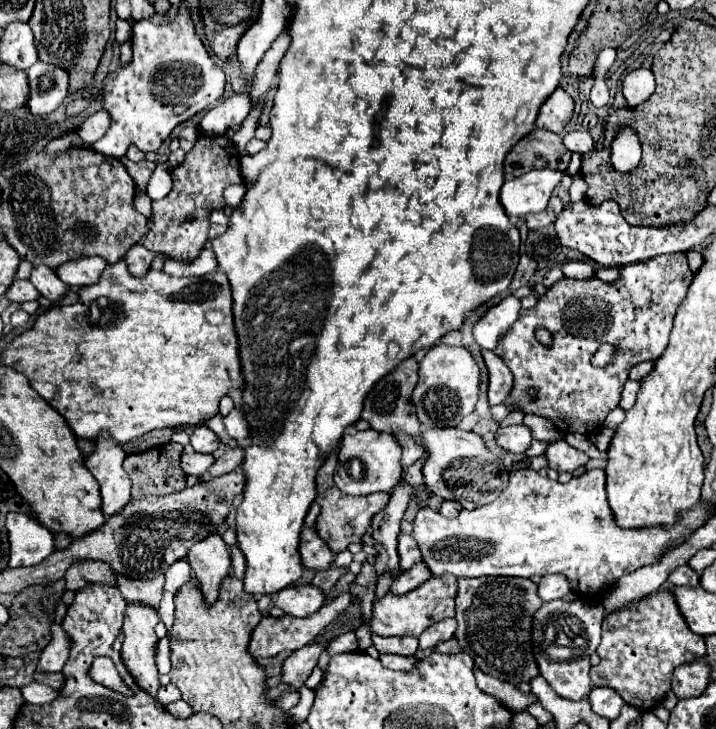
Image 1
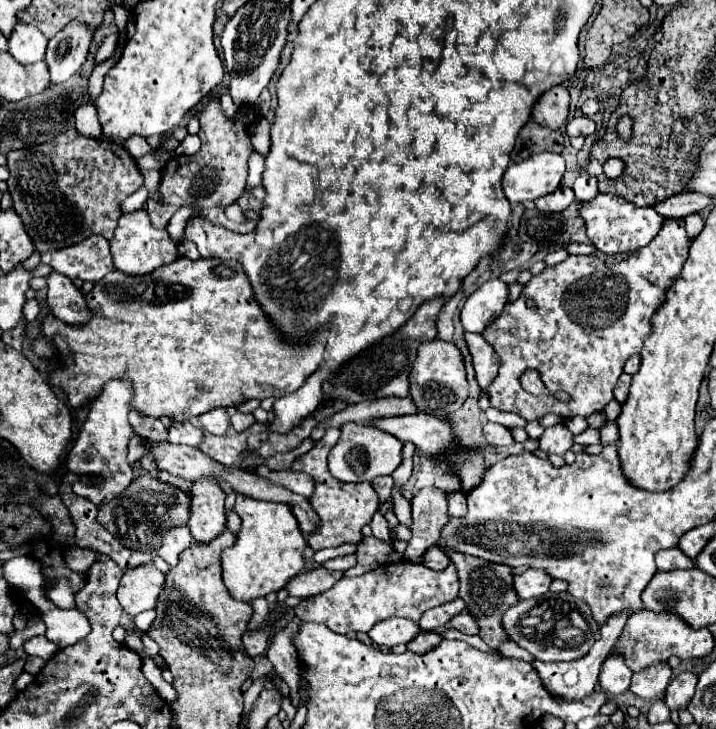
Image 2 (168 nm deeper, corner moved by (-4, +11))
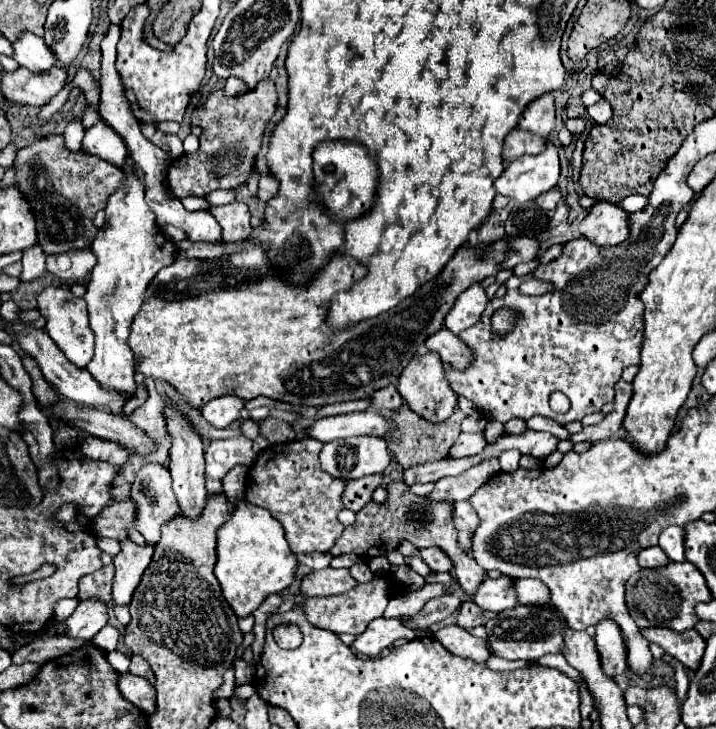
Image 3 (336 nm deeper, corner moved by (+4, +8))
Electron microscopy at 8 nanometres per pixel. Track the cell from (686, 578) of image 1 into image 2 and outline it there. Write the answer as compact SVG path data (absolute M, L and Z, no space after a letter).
M670 549L670 551L660 551L656 553L656 567L658 571L672 571L672 569L692 569L696 563L688 559L680 549Z

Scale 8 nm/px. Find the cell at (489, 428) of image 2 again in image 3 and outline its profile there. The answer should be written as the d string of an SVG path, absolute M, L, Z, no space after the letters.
M460 434L458 440L452 444L452 448L448 450L448 458L472 456L472 454L480 452L480 448L484 448L484 444L486 444L484 434Z

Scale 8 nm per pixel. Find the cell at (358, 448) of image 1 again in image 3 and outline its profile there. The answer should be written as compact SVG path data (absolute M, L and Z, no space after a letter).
M338 438L324 444L320 462L324 472L330 476L352 480L368 474L380 474L390 464L390 452L384 438Z

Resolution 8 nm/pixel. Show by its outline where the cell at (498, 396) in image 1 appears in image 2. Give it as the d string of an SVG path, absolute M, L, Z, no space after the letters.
M466 333L466 343L468 343L468 349L472 353L476 379L480 383L480 387L486 389L492 385L492 381L498 375L500 357L492 349L492 345L488 345L488 341L484 341L484 337L478 333Z

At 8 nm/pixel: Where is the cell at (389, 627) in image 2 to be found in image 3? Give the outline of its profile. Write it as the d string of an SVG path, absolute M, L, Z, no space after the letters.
M376 618L370 622L370 626L366 628L364 634L356 636L356 640L350 644L350 648L358 654L378 656L382 650L386 650L398 638L414 640L416 634L414 634L414 630L406 628L400 620Z

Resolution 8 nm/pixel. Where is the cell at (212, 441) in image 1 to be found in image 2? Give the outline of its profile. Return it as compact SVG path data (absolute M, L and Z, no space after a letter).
M212 409L212 413L204 413L204 417L198 417L198 425L212 435L224 435L230 427L226 409Z

